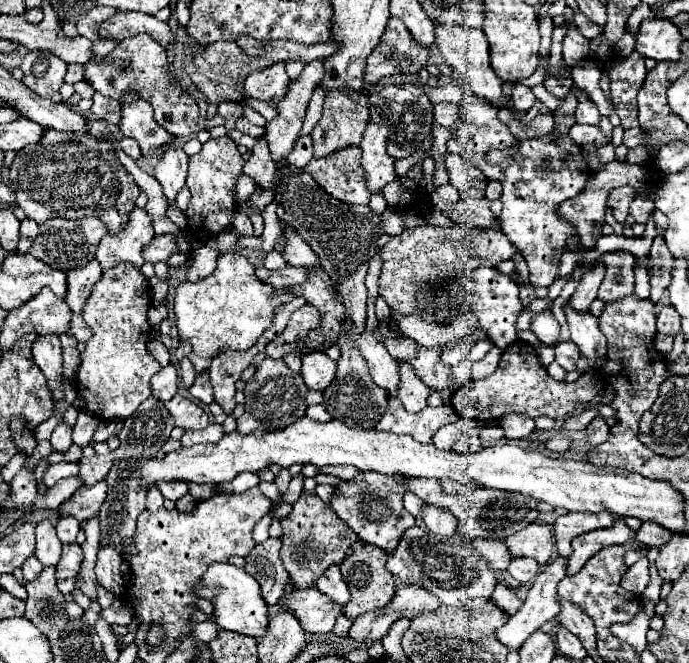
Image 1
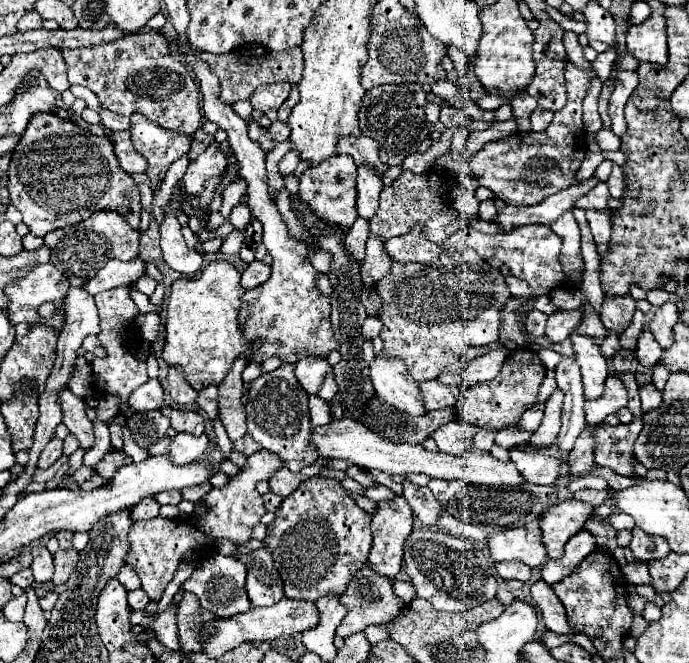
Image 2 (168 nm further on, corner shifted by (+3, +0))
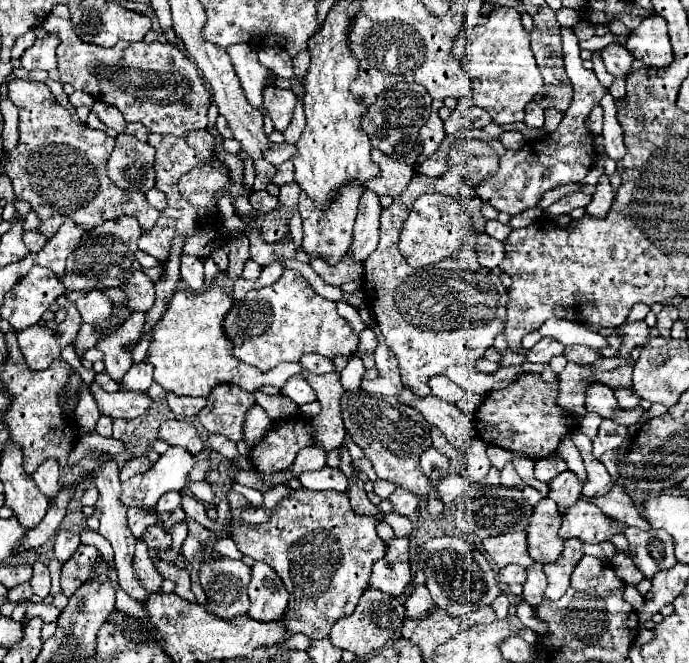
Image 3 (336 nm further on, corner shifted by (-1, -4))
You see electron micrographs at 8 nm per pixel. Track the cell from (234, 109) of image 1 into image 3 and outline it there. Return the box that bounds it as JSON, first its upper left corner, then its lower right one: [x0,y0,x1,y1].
[227,44,269,108]

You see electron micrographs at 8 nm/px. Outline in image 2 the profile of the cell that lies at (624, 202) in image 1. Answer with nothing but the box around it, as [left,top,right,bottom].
[575,182,611,210]

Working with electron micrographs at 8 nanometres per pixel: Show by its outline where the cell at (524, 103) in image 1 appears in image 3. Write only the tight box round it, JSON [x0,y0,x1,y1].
[525,100,543,128]

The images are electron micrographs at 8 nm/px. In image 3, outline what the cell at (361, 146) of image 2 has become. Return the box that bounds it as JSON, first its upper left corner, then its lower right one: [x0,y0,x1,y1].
[367,150,413,196]

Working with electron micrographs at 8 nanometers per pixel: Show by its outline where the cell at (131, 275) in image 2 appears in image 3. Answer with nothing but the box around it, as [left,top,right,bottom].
[75,290,113,324]

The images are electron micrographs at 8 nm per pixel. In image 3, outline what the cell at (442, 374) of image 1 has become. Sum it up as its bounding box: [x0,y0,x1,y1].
[363,174,507,396]

